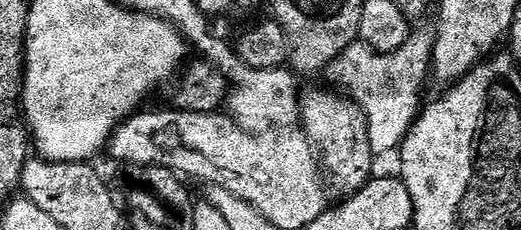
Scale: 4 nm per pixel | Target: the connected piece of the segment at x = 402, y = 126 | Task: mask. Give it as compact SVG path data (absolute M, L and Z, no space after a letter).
M414 32L407 39L407 43L403 43L403 47L399 47L399 51L391 51L390 53L375 53L364 43L354 43L346 47L329 66L328 76L333 76L334 83L342 85L346 89L344 92L356 101L359 108L365 112L365 119L369 124L369 143L371 151L375 155L389 153L392 149L393 152L400 150L402 141L409 133L413 122L417 120L419 106L422 104L421 88L424 87L425 80L430 80L431 77L434 40L432 32Z

